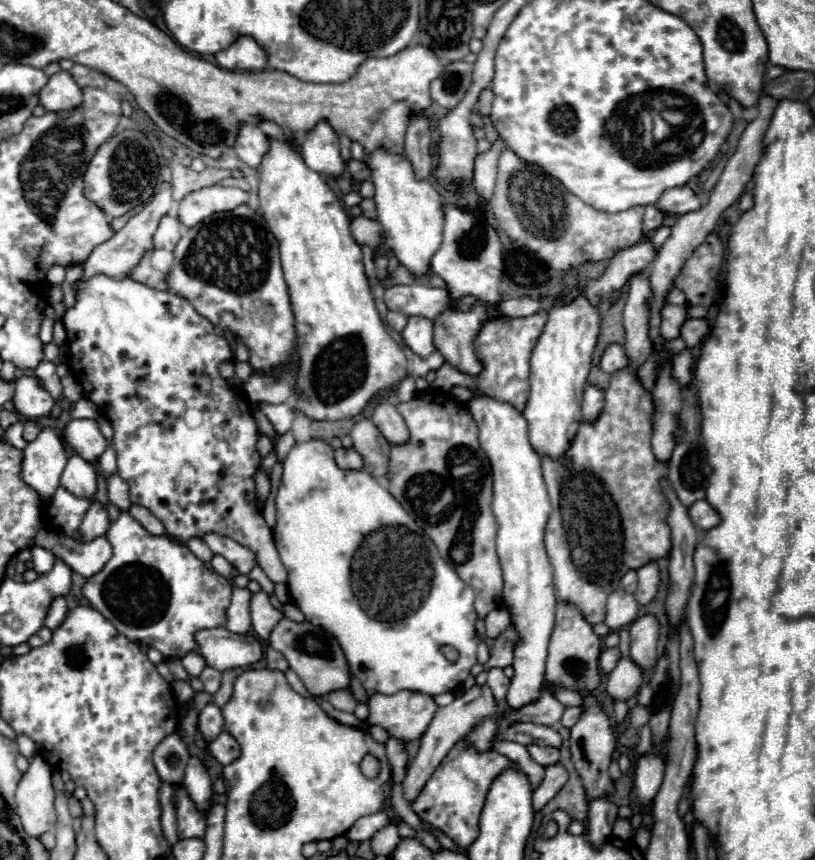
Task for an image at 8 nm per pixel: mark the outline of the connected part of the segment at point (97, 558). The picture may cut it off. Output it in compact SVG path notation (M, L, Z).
M40 530L34 540L36 546L41 546L54 552L56 558L66 562L74 572L90 578L104 568L104 562L112 558L112 546L106 536L98 536L92 542L80 544L64 534Z

